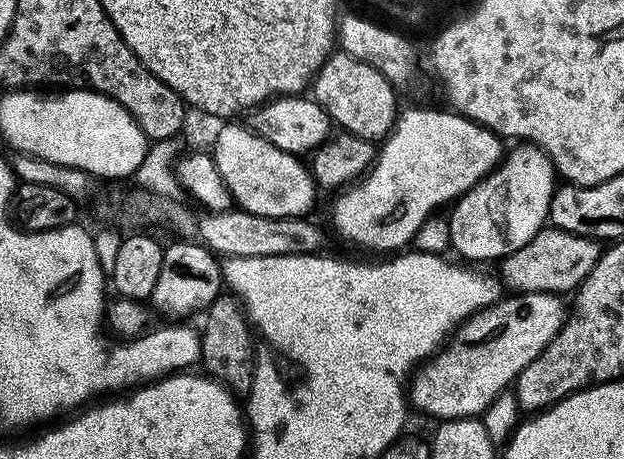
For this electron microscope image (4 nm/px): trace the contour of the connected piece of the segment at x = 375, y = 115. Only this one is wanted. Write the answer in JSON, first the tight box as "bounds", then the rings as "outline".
{"bounds":[310,53,398,141],"outline":[[[333,53],[320,66],[320,72],[314,77],[310,87],[316,103],[332,118],[337,128],[349,135],[363,139],[383,141],[396,125],[398,106],[396,107],[397,88],[393,87],[384,74],[362,61],[343,53]]]}

